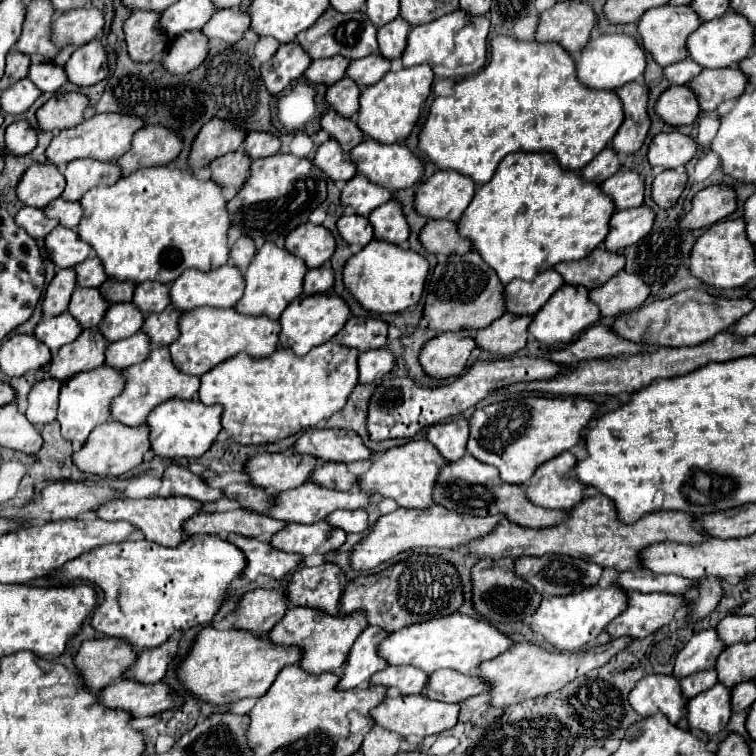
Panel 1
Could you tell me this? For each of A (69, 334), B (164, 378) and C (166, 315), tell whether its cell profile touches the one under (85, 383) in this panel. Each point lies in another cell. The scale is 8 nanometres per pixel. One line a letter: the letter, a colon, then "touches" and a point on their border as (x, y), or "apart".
A: apart
B: touches (117, 394)
C: apart

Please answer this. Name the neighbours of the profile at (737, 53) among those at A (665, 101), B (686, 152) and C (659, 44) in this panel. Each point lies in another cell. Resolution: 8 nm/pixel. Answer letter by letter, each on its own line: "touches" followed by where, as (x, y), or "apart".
A: apart
B: apart
C: touches (687, 38)

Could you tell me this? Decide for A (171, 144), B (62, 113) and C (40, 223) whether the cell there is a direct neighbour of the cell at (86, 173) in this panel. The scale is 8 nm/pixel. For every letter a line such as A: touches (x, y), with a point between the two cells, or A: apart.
A: touches (119, 167)
B: apart
C: apart

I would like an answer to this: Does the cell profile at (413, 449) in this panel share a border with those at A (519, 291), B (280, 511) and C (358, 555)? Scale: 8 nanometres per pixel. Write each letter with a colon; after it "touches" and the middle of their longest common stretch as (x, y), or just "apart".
A: apart
B: touches (366, 492)
C: touches (416, 508)

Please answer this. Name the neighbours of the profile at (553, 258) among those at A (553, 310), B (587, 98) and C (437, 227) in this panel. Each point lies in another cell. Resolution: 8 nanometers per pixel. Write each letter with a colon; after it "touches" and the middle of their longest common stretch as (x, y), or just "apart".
A: apart
B: touches (530, 152)
C: touches (463, 236)

